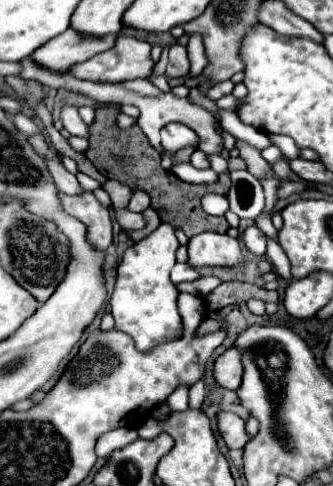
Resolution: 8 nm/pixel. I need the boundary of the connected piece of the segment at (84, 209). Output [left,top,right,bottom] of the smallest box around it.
[62,192,112,250]

